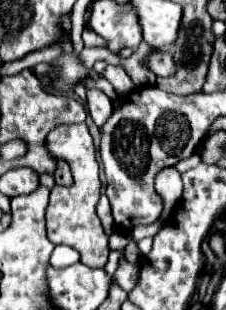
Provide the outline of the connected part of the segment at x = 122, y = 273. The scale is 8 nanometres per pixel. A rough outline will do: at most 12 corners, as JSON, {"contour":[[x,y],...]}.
{"contour":[[125,257],[115,271],[115,281],[127,293],[137,281],[140,264],[127,263]]}

